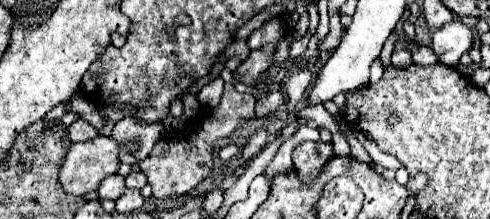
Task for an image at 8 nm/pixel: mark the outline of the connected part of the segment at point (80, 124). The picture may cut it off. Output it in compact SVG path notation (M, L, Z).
M75 120L71 126L69 126L69 138L71 142L85 142L85 140L91 140L99 136L99 130L91 124L87 124L87 120Z

